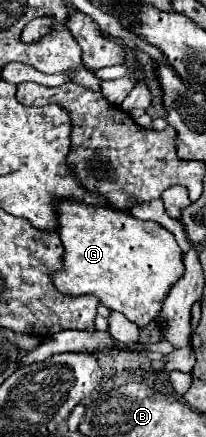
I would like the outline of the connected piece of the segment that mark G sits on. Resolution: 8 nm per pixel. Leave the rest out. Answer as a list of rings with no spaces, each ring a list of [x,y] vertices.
[[[56,200],[54,206],[58,216],[58,234],[64,246],[62,268],[50,274],[54,286],[68,296],[92,294],[100,300],[100,304],[122,312],[138,326],[146,326],[148,322],[156,320],[162,308],[162,300],[168,296],[172,284],[176,284],[184,274],[182,252],[174,236],[156,222],[138,220],[132,214],[110,206],[92,206],[78,200]]]

